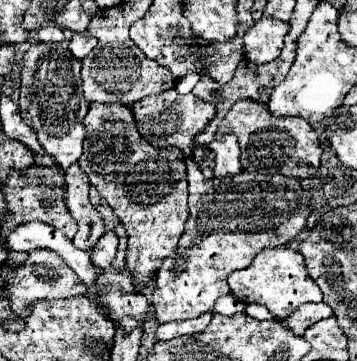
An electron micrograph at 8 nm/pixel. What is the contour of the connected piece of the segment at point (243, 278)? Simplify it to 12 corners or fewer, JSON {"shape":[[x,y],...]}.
{"shape":[[262,250],[228,278],[244,304],[276,320],[300,304],[322,302],[304,256]]}

